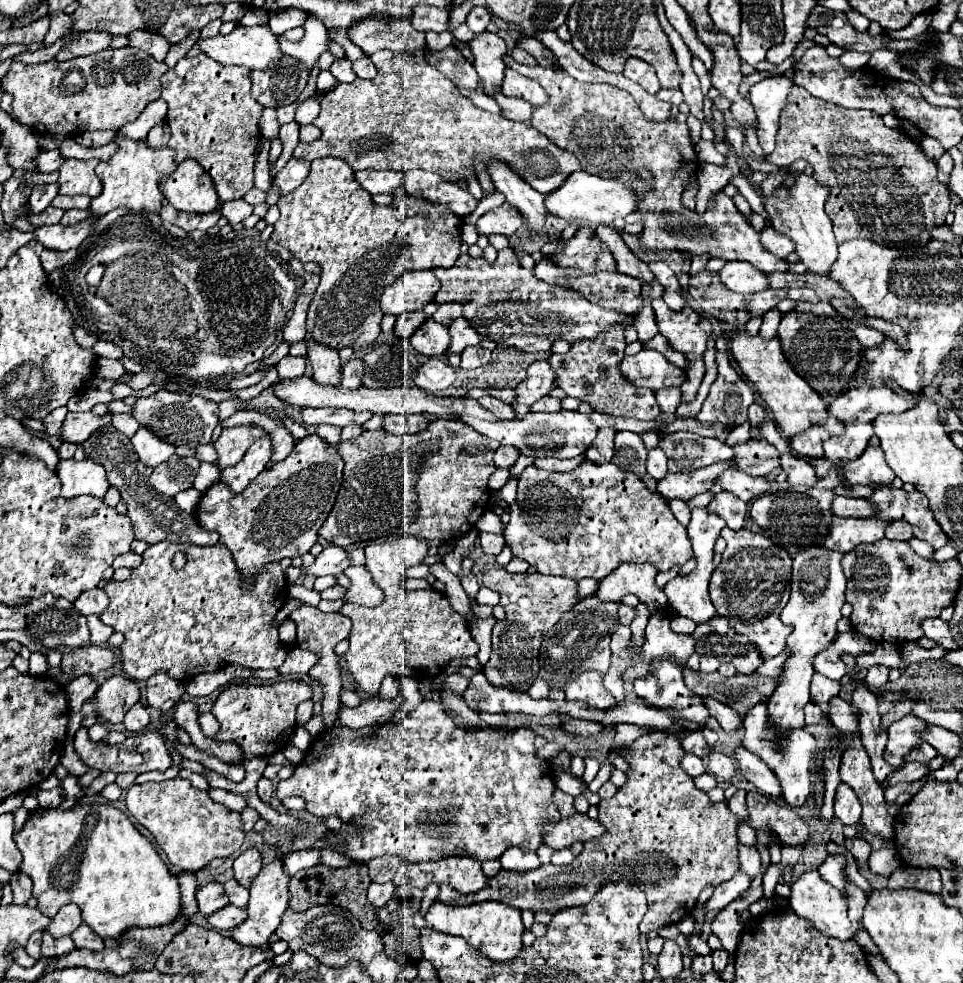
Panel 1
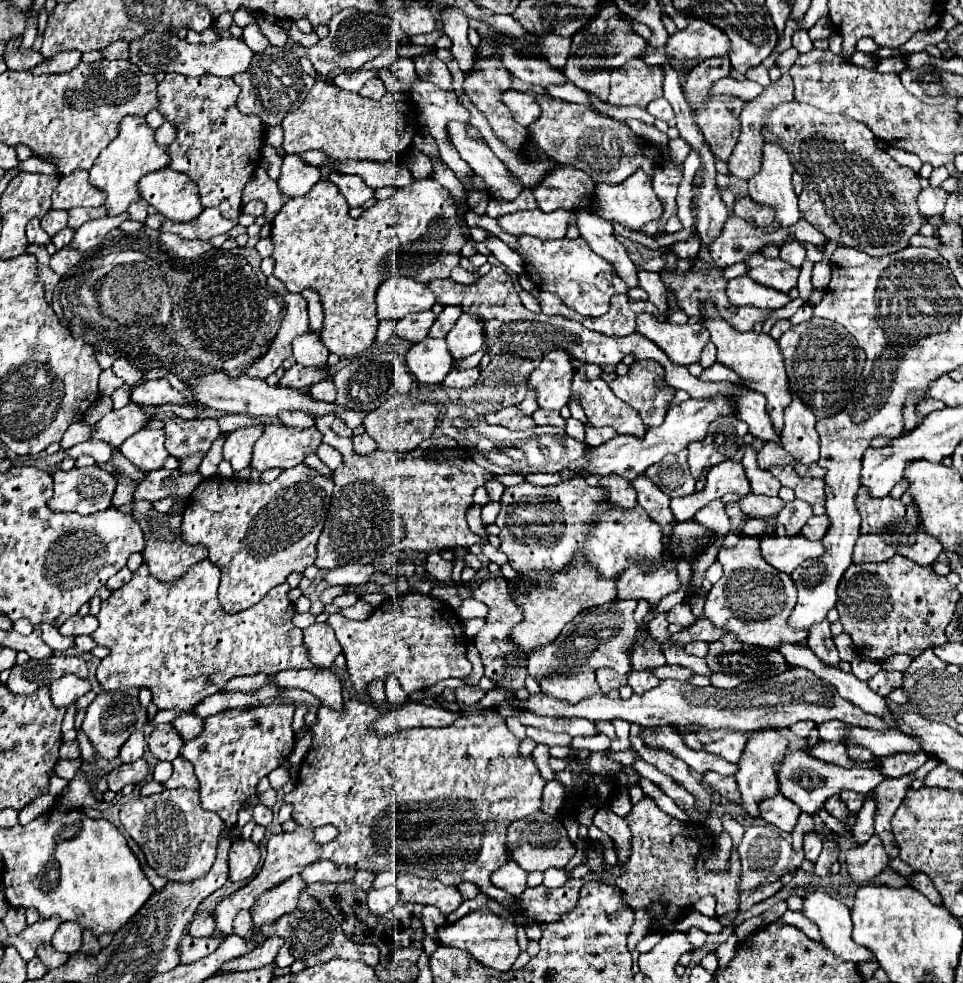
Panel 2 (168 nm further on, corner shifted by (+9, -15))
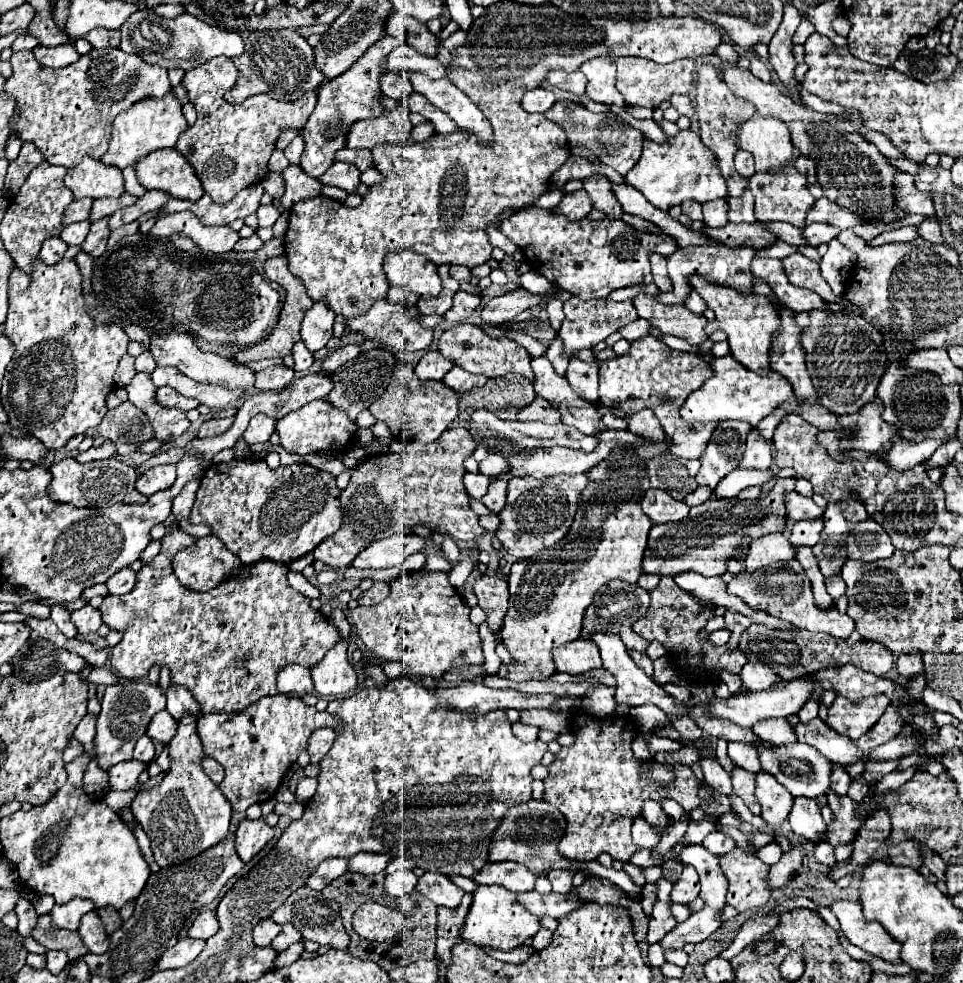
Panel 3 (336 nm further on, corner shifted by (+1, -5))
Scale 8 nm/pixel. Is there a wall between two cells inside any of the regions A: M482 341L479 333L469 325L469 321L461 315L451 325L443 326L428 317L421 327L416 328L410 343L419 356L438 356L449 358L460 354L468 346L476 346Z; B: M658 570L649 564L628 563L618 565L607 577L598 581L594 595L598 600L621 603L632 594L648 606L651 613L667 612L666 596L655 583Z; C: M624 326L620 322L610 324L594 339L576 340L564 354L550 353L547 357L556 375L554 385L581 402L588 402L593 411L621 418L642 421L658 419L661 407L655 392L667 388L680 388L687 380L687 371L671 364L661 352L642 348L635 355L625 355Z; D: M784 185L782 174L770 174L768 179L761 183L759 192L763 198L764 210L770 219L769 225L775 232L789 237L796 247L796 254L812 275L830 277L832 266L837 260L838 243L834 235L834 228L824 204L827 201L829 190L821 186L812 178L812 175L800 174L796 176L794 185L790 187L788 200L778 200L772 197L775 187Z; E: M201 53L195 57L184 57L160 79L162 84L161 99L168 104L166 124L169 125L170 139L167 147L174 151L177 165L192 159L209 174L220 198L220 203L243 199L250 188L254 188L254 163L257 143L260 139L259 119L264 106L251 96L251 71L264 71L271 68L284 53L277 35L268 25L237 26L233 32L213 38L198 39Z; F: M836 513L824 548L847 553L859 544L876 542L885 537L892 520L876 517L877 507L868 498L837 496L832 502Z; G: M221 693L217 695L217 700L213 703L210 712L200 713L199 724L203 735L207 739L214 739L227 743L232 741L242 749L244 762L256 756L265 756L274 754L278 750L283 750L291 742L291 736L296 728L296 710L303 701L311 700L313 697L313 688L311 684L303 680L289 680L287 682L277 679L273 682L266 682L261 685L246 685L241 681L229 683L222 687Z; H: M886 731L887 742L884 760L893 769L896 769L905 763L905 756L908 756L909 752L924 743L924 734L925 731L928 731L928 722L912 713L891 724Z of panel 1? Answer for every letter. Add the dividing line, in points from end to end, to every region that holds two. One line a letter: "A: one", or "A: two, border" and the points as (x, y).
A: two, border (448, 326), (449, 341), (444, 349), (443, 356)
B: one
C: two, border (624, 356), (619, 362), (621, 374), (635, 387), (643, 387), (654, 392)
D: one
E: two, border (202, 53), (222, 63), (241, 65), (251, 70)
F: two, border (875, 515), (855, 517), (836, 517)
G: two, border (211, 711), (210, 713), (218, 721), (219, 725), (214, 738)
H: one

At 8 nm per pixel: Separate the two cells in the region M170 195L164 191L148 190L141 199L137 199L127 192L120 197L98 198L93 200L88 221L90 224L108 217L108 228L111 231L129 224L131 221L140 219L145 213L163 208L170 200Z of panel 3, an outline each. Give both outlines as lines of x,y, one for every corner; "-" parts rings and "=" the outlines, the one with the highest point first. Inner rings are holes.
148,190
148,192
143,194
141,199
137,199
132,205
123,207
123,209
108,216
108,228
114,231
114,229
121,228
131,221
140,219
142,215
149,213
149,211
163,208
170,198
170,195
164,193
164,191
=
127,192
122,193
120,197
95,199
92,202
87,220
92,224
92,222
99,221
99,219
108,217
112,215
112,213
123,209
123,207
132,205
136,200
137,197
129,195

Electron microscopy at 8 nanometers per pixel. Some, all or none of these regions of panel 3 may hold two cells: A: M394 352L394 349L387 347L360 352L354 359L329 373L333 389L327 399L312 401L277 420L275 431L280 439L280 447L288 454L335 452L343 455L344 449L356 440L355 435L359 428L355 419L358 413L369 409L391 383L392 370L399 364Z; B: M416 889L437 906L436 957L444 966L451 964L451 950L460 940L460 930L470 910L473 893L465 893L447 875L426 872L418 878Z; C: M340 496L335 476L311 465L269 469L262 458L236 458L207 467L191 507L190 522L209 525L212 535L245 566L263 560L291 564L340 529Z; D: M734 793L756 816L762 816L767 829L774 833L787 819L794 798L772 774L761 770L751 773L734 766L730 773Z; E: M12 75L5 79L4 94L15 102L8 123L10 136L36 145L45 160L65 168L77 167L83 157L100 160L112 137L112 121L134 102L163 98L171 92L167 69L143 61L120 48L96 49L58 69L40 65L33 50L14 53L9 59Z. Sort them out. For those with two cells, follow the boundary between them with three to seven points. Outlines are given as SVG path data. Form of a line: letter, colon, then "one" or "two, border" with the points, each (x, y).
A: two, border (325, 399), (337, 408), (342, 409), (354, 420)
B: two, border (465, 893), (455, 907), (437, 906)
C: one
D: two, border (755, 774), (753, 794), (760, 806), (761, 814)
E: one

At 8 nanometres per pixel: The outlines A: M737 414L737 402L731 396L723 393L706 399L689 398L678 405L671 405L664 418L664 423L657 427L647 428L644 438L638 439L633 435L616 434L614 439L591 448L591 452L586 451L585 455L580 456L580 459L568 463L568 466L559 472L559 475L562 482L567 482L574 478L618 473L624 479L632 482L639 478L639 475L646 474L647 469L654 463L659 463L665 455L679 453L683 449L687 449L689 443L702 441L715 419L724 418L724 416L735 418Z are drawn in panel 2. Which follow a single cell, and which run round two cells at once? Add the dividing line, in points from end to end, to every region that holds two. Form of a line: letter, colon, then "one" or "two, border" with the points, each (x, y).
A: one

